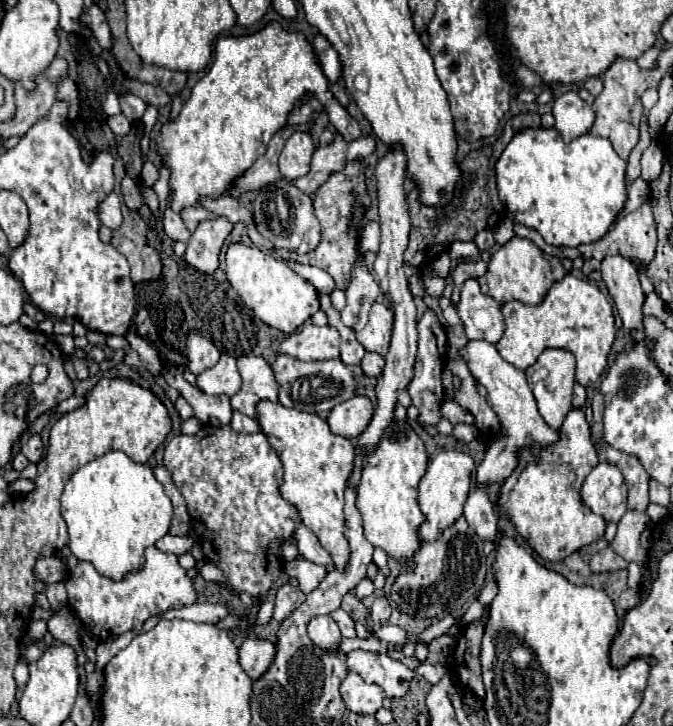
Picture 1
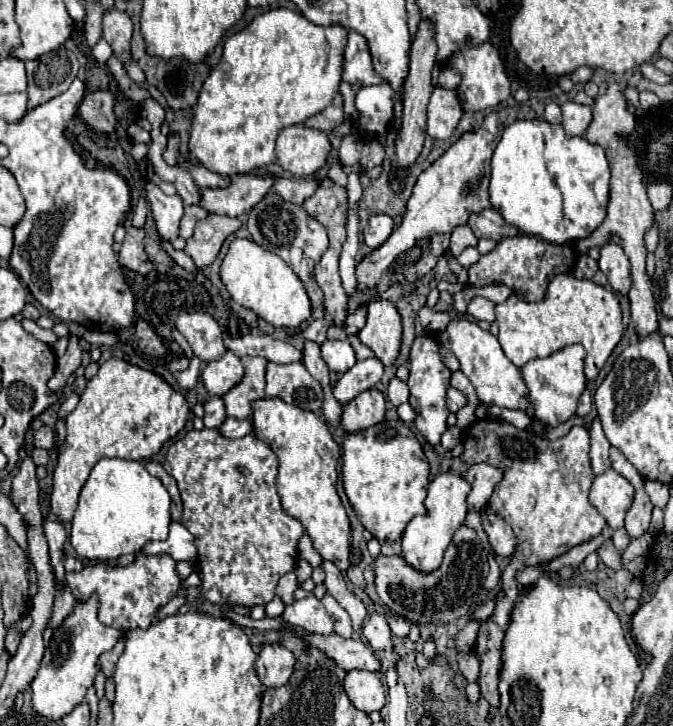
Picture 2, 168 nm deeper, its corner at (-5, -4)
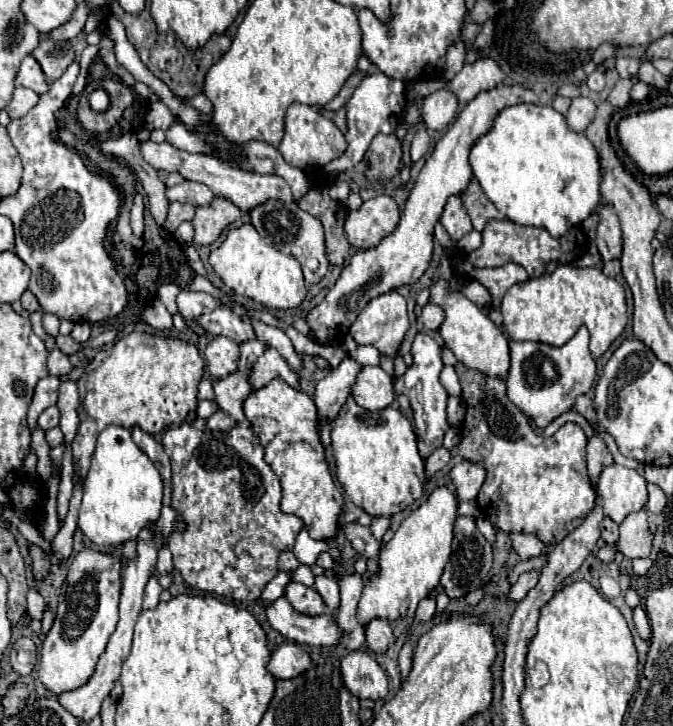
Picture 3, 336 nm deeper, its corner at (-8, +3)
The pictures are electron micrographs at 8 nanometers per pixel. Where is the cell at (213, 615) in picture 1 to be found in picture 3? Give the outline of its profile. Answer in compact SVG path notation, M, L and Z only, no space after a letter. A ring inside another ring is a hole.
M292 570L292 572L278 572L276 578L264 588L264 592L262 592L262 604L268 606L268 604L274 602L276 598L280 598L280 596L284 594L286 584L292 580L292 576L294 576L294 570Z

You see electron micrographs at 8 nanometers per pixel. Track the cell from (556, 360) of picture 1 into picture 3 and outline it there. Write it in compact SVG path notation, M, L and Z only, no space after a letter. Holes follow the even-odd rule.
M580 326L564 346L510 340L510 370L506 378L508 398L542 430L554 418L572 410L576 398L590 392L594 378L596 362L588 350L586 326Z

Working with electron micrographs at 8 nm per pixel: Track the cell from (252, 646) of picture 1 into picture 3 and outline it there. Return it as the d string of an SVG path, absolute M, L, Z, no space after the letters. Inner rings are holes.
M286 642L282 646L278 646L272 654L272 660L268 664L268 672L274 678L280 680L288 680L294 678L306 670L310 670L314 666L312 658L308 656L308 652L304 652L298 644L294 642Z

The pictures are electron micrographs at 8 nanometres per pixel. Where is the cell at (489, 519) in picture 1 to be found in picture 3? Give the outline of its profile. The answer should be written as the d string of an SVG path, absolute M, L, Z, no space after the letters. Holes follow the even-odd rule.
M510 534L510 538L512 538L514 550L518 552L518 556L522 560L530 560L530 558L536 558L536 556L550 552L550 546L544 544L534 534Z

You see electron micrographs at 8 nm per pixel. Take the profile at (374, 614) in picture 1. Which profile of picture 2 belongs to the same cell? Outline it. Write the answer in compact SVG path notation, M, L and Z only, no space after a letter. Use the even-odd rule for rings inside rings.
M381 613L369 615L369 619L363 625L363 635L375 651L385 651L391 647L391 629L387 617Z

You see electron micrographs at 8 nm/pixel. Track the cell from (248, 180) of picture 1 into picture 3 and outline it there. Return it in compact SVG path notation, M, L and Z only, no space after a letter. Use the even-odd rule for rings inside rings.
M186 180L178 186L172 186L172 188L166 188L166 194L168 194L168 200L170 202L188 202L188 204L194 204L194 206L206 206L212 202L214 194L208 186L200 184L200 182L192 182L192 180Z

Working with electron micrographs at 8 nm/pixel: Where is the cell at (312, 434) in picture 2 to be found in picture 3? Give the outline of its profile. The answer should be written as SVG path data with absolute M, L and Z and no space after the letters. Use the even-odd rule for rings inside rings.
M272 380L268 382L268 386L252 392L246 400L244 400L244 416L248 418L250 426L254 432L258 432L260 444L264 446L264 460L272 466L274 474L280 478L282 484L282 502L280 502L280 510L298 516L304 526L308 528L310 536L316 540L328 540L338 532L338 520L344 508L344 500L340 490L334 486L332 474L328 470L328 464L324 460L324 446L320 442L320 434L318 434L318 412L314 406L314 400L300 392L298 388L288 386L284 380Z

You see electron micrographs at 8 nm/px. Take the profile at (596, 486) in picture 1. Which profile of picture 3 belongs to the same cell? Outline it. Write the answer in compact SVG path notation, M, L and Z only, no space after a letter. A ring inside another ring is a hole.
M612 464L602 470L598 492L602 496L604 514L616 524L620 524L628 514L642 510L648 502L644 476L620 464Z

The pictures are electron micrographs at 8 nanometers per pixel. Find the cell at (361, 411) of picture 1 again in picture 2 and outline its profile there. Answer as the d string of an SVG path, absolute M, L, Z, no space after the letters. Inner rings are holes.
M377 389L363 391L343 407L341 427L345 433L359 433L383 421L385 397Z

